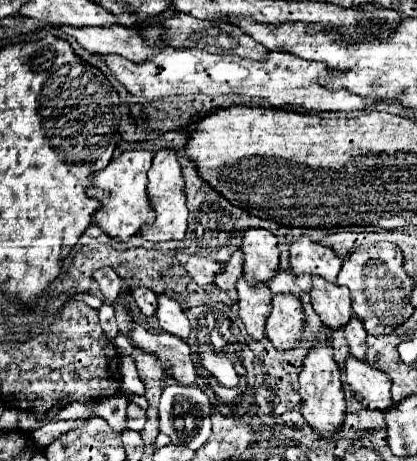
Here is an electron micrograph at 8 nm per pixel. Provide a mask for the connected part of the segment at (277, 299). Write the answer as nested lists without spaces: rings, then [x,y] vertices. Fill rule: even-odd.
[[[276,294],[272,298],[272,314],[266,318],[266,336],[276,348],[292,348],[302,338],[304,312],[292,294]]]

